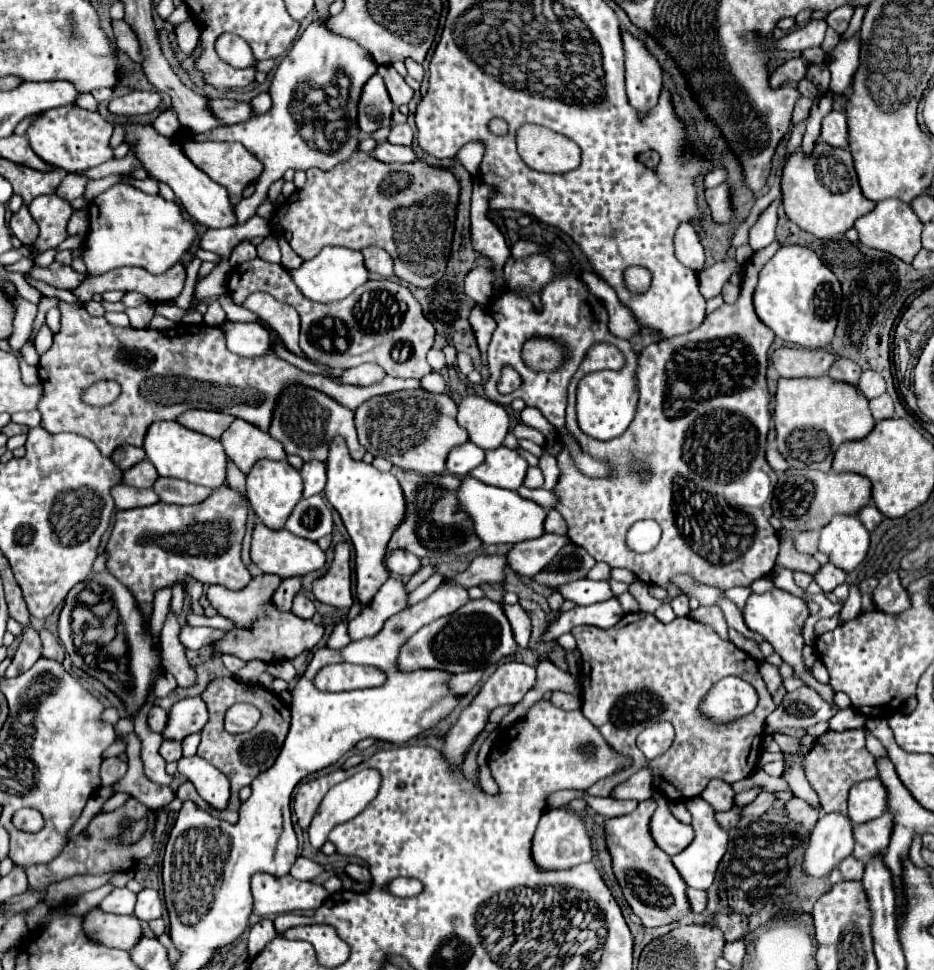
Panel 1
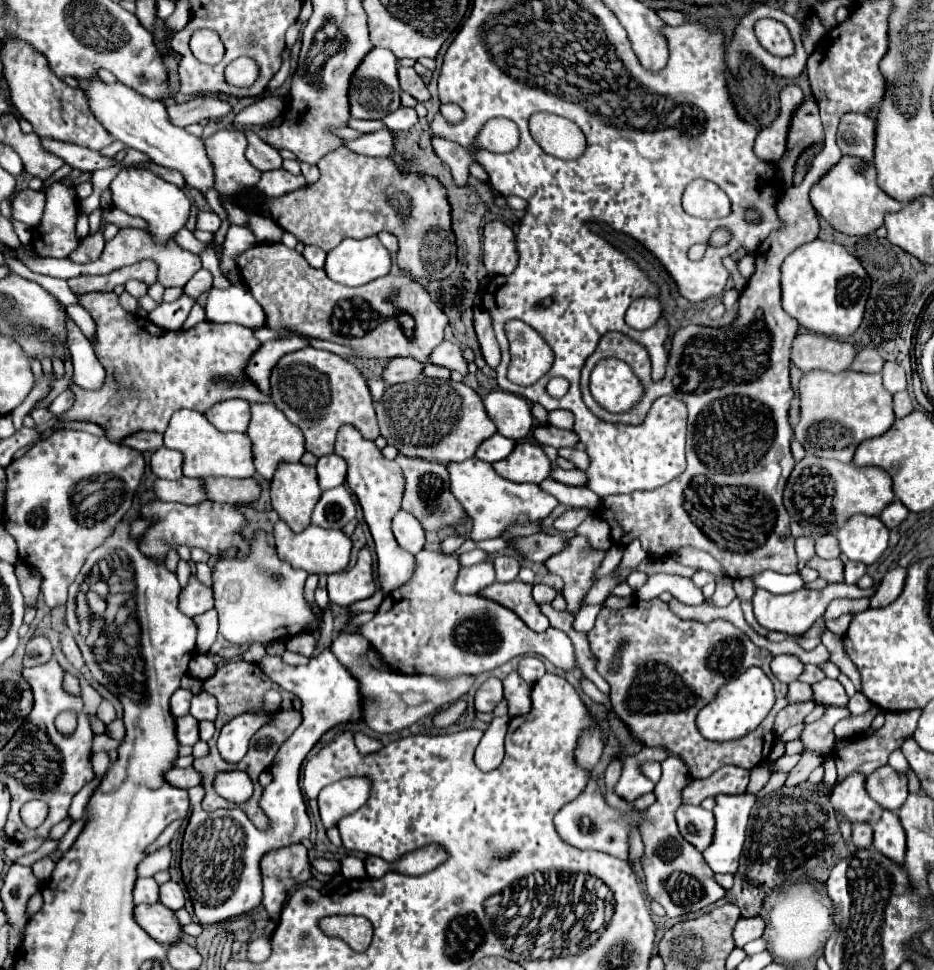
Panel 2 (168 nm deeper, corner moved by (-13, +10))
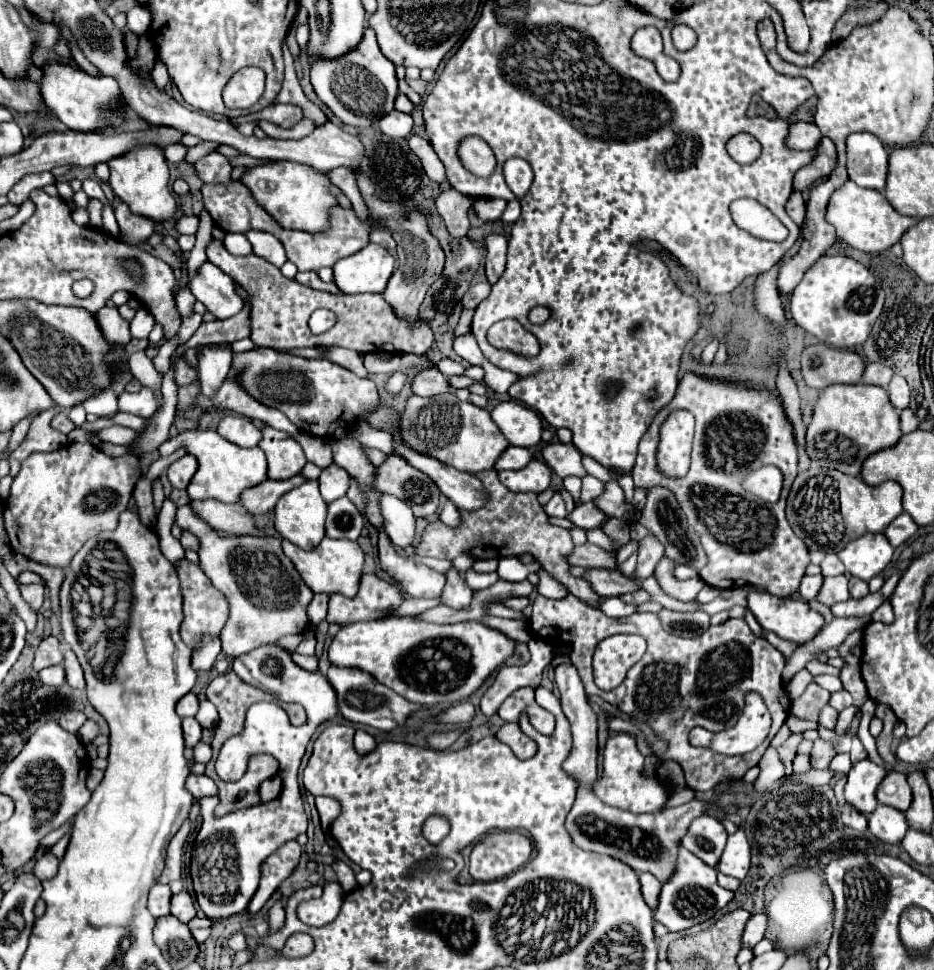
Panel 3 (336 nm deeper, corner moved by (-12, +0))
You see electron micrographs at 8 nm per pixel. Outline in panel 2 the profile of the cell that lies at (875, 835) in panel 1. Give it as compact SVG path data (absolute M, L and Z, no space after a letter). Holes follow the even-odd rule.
M901 748L895 750L895 752L891 752L891 756L889 756L889 766L893 766L897 772L901 772L901 774L905 774L905 776L911 772L909 762L905 760L905 754L901 752Z

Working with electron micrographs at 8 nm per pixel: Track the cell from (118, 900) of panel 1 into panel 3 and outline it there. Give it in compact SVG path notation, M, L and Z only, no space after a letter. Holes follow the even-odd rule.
M156 884L150 890L150 894L148 894L148 910L152 912L154 918L162 918L162 916L170 914L170 898L172 898L170 886Z

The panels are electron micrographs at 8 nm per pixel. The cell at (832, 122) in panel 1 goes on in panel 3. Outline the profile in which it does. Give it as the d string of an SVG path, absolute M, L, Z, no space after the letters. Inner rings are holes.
M870 132L850 134L846 142L850 180L862 188L872 188L882 192L886 188L888 176L888 152L878 138Z

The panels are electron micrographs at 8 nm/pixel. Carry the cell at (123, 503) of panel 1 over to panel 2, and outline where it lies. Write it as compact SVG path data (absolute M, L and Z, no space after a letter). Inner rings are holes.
M155 478L153 482L153 492L157 496L157 500L163 502L183 502L183 504L195 504L201 500L207 500L201 482L199 480L191 480L191 478L179 478L175 482L167 482L161 478Z

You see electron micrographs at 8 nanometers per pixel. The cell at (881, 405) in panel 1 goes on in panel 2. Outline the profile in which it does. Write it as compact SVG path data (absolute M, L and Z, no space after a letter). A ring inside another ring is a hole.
M905 390L893 394L893 410L895 410L895 416L897 418L903 418L903 416L907 416L907 414L913 412L911 398L909 398L909 394Z

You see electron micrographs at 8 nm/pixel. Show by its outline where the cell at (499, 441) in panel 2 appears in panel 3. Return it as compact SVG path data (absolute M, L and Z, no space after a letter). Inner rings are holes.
M510 446L510 448L506 448L506 454L502 454L502 458L498 458L496 470L520 470L520 468L524 468L532 458L534 458L534 456L532 456L532 452L530 452L528 448Z

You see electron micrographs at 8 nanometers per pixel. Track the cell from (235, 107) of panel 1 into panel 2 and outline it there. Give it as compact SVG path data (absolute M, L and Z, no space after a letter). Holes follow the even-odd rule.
M201 94L201 96L193 96L181 104L167 106L167 112L169 112L173 124L179 124L179 128L185 128L193 122L201 122L203 118L215 120L215 118L223 118L223 116L231 114L231 104L219 96Z

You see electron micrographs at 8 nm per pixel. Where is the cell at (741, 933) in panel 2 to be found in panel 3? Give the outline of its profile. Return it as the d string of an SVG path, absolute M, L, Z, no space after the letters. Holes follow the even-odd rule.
M754 914L746 924L742 944L756 946L764 938L764 932L766 932L766 914Z

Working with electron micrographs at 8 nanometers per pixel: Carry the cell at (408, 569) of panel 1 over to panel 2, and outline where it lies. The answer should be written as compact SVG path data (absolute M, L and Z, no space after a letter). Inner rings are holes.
M399 512L393 518L393 534L397 544L411 554L417 554L425 546L425 532L421 524L407 512Z

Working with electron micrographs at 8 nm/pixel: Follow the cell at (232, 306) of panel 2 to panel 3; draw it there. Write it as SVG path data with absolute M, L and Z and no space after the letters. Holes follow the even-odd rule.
M204 262L192 276L190 292L218 320L232 318L244 308L244 300L234 290L234 280L212 262Z

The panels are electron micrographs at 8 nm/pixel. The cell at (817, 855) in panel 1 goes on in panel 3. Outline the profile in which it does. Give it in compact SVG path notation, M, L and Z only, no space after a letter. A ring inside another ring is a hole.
M868 758L854 764L852 770L848 772L848 784L844 790L846 800L852 806L856 806L856 810L860 810L868 816L870 810L874 810L874 806L878 806L876 788L884 780L886 774L888 774L886 766L880 766Z

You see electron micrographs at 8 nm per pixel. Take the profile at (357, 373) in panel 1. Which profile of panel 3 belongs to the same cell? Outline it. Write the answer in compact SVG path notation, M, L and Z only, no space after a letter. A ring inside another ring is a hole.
M430 368L430 370L416 374L414 384L412 384L412 392L422 398L440 396L440 394L450 392L450 382L438 368Z

